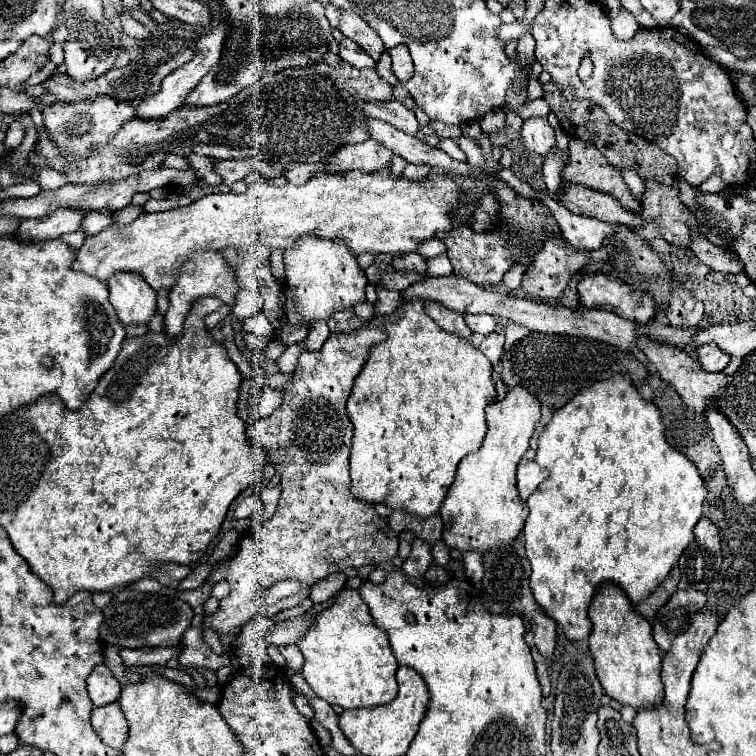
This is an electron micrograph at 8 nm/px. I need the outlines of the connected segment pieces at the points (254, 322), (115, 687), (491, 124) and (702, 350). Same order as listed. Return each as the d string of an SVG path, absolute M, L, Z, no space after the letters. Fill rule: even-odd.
M263 312L258 313L257 315L247 318L243 322L243 328L251 328L252 330L250 332L246 333L251 333L254 334L255 336L270 336L274 328L270 324L268 318L264 315Z
M98 664L86 682L88 682L88 694L94 702L94 706L106 706L120 698L122 686L112 676L112 672L106 668L106 664Z
M502 110L488 112L488 114L484 114L484 116L478 120L478 124L482 126L482 130L484 130L484 132L500 130L500 128L504 126L504 114L502 114Z
M702 344L698 348L698 362L706 372L722 372L730 364L730 356L716 344Z

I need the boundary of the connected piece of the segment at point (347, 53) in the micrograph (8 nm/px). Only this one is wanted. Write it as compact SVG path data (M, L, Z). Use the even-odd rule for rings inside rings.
M342 38L338 44L340 44L338 56L344 62L348 62L350 66L354 66L354 68L374 68L376 66L376 62L358 44L354 44L350 38Z

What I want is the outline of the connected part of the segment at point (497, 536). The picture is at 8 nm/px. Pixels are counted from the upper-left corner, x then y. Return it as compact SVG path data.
M508 386L506 396L502 400L496 400L486 406L486 422L488 422L486 438L478 452L468 454L460 460L454 482L448 488L448 494L440 506L440 516L444 522L442 538L448 548L458 548L460 552L466 552L466 550L486 552L512 542L520 534L524 520L528 516L528 508L520 500L516 490L516 466L528 450L528 440L534 434L538 420L540 420L540 402L524 386Z

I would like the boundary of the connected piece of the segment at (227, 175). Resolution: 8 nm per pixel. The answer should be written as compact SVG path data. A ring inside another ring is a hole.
M218 160L216 162L216 174L222 178L226 186L232 186L238 180L246 180L252 174L260 176L282 176L282 166L278 164L266 164L258 160Z

